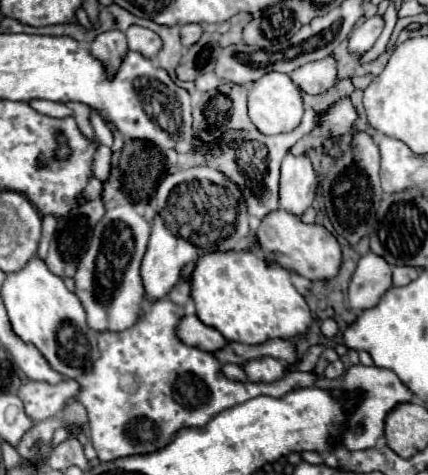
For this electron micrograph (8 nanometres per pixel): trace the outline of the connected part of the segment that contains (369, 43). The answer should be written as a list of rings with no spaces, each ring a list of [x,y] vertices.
[[[372,16],[372,18],[366,18],[362,24],[358,24],[348,38],[348,52],[362,54],[370,50],[382,32],[382,26],[384,26],[382,16]]]

